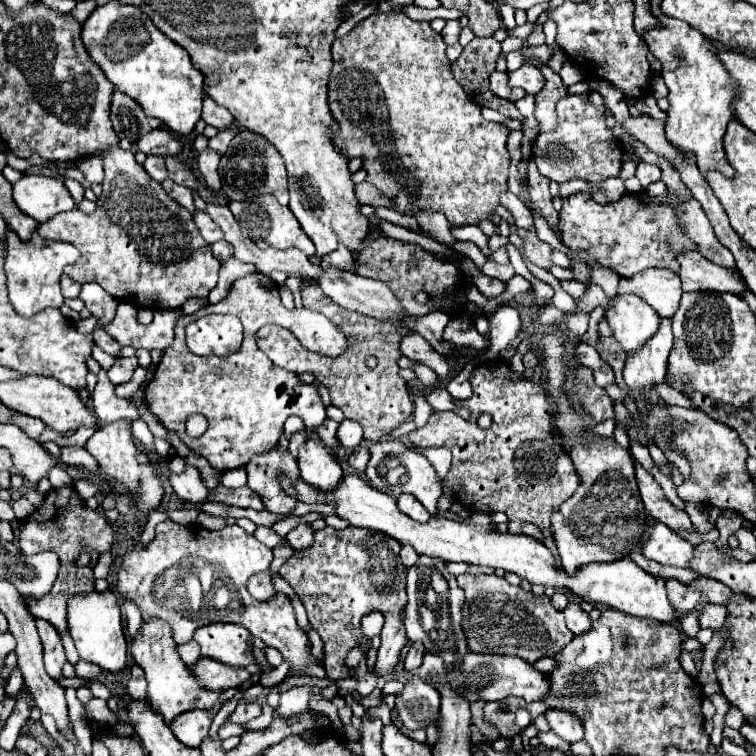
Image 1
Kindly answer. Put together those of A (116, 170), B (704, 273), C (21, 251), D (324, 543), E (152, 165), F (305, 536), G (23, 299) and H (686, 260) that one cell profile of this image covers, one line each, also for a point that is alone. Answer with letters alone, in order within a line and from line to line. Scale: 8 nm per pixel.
A
B H
C G
D
E
F

